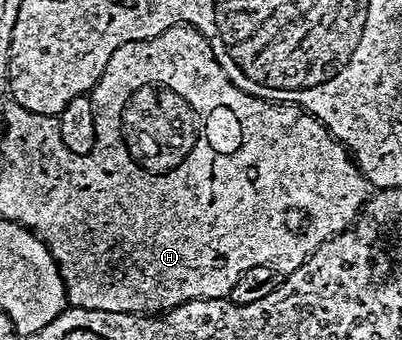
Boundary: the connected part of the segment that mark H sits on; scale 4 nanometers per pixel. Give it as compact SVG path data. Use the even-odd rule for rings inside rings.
M176 25L157 37L132 41L119 47L115 55L111 55L91 96L97 138L95 147L87 154L87 169L93 169L93 181L69 181L69 197L61 197L55 207L47 207L25 219L25 228L33 230L45 242L61 266L68 304L78 309L145 315L200 297L228 298L231 287L235 287L235 279L239 279L239 275L251 267L270 265L282 275L294 273L323 242L328 241L333 234L350 228L371 196L371 186L358 171L357 164L349 156L349 150L326 131L319 119L297 105L268 101L235 87L235 83L227 79L223 67L219 67L207 39L203 39L200 31L189 25ZM289 213L302 213L305 216L305 226L301 230L289 226Z

